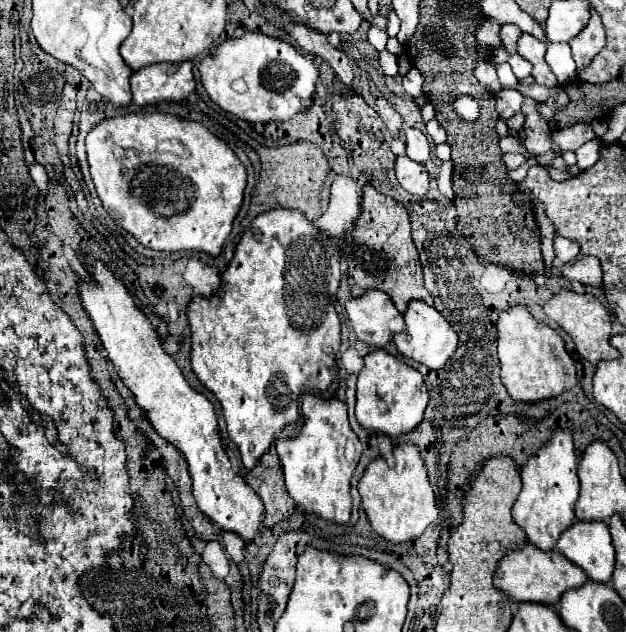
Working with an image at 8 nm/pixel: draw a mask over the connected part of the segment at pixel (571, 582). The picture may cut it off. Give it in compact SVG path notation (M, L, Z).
M525 544L523 550L511 550L497 566L493 576L493 586L507 594L515 602L535 602L555 606L561 600L561 594L573 588L579 588L587 582L587 574L569 562L561 552L543 552L531 544Z

